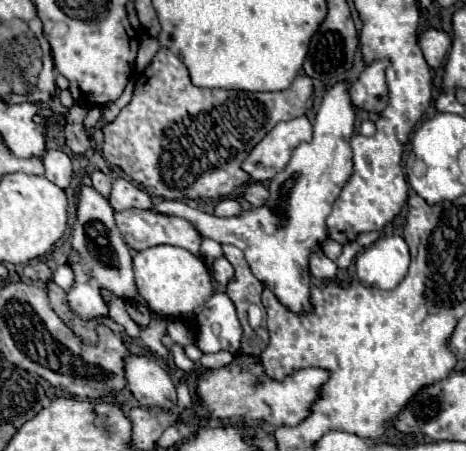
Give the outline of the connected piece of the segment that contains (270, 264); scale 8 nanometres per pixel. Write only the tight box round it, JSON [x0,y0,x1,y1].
[154,82,354,314]

